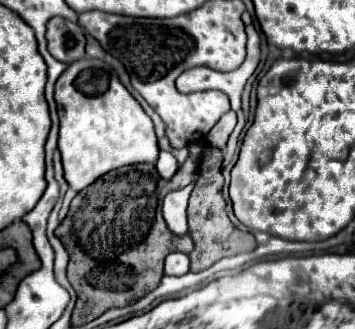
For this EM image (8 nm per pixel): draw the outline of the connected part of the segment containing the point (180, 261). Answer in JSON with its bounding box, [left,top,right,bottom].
[165,253,189,275]

